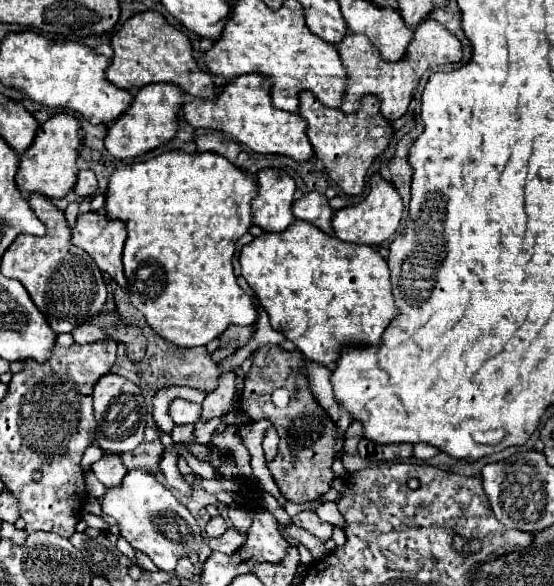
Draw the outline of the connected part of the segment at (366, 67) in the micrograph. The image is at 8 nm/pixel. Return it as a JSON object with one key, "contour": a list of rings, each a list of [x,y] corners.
{"contour":[[[426,19],[418,25],[414,39],[408,47],[408,53],[402,61],[382,63],[382,59],[378,59],[378,51],[374,51],[374,47],[370,47],[370,41],[366,39],[366,35],[354,35],[354,33],[344,37],[344,41],[338,45],[338,51],[340,51],[342,63],[348,71],[348,91],[346,91],[346,97],[344,97],[344,103],[340,109],[344,113],[358,111],[362,97],[372,93],[382,99],[382,115],[388,121],[396,121],[408,111],[408,105],[416,93],[416,87],[428,69],[462,61],[462,43],[444,25],[440,25],[432,19]]]}

